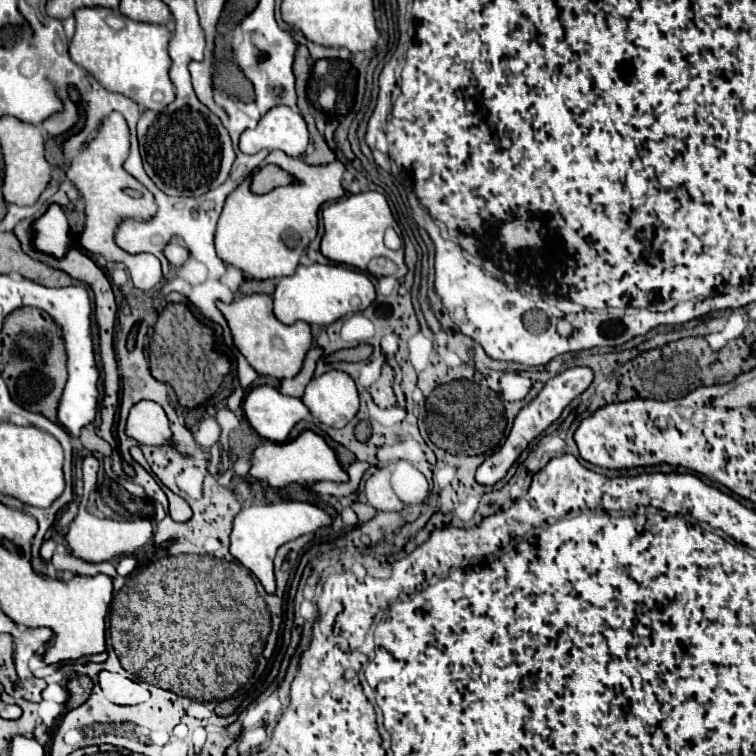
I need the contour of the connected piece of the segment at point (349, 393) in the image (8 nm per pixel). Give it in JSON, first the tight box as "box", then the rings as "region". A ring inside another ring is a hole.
{"box":[302,370,358,428],"region":[[[328,370],[310,380],[302,402],[320,422],[332,428],[344,428],[358,412],[358,390],[346,372]]]}

